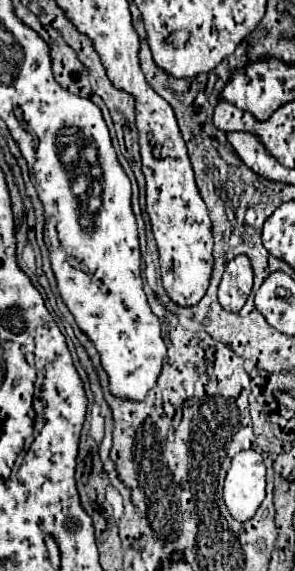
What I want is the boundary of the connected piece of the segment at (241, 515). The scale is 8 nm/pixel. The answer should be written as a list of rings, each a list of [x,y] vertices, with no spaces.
[[[254,450],[240,452],[226,474],[224,502],[238,522],[252,520],[266,498],[266,466]]]

